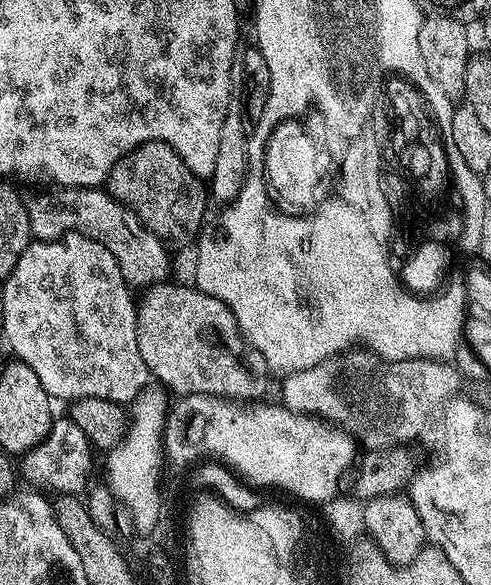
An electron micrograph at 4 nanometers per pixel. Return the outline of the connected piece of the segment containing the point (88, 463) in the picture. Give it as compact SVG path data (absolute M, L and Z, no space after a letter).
M55 416L54 422L50 425L48 435L35 447L29 449L20 461L20 473L26 476L27 486L33 487L38 491L51 489L54 495L78 495L87 488L86 480L90 477L90 468L94 465L95 450L90 441L76 427L76 423L70 421L69 416Z

